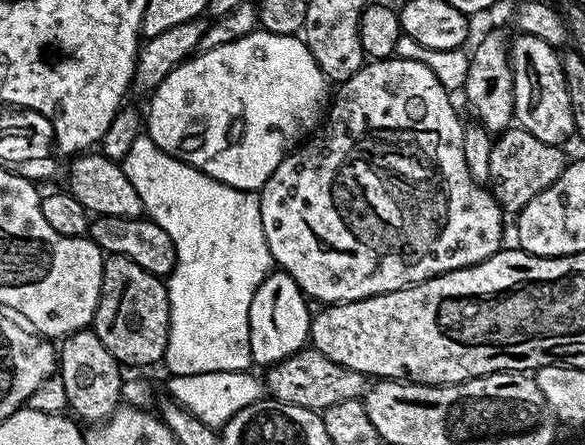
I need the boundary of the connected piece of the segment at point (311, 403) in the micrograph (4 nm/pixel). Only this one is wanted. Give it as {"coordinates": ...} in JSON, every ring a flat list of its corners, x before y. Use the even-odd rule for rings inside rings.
{"coordinates":[[302,349,287,358,272,364,263,375,264,386,268,394,280,401,306,407,321,413,326,407,339,401,361,399,367,390,367,377,355,369,331,361,331,357,323,357,323,353,312,349]]}

